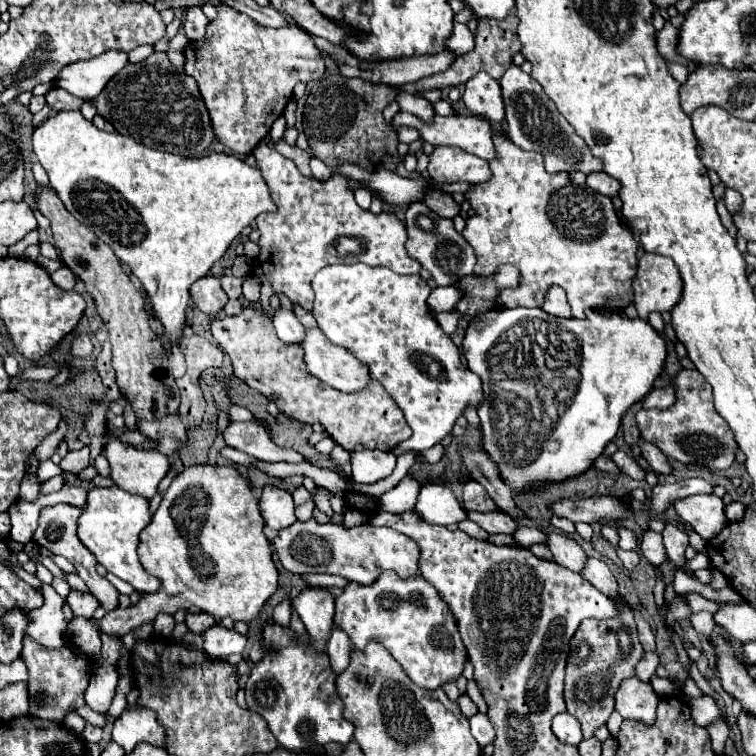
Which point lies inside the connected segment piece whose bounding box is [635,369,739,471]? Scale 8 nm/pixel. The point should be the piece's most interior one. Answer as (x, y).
(691, 431)

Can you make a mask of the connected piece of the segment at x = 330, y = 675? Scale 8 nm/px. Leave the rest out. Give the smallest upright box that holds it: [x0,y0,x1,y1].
[245,647,353,751]

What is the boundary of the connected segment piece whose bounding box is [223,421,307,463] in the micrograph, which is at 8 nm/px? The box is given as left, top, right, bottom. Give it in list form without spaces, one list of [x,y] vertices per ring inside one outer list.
[[[245,421],[245,423],[229,423],[229,427],[225,429],[225,441],[229,447],[239,449],[251,457],[275,463],[275,461],[287,461],[287,463],[301,463],[307,461],[301,453],[293,451],[293,449],[283,449],[279,445],[275,445],[267,433],[263,431],[263,427],[259,423],[253,421]]]

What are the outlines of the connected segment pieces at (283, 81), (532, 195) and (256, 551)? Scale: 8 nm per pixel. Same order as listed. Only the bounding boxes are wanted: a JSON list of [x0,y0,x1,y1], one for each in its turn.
[[185,5,325,155],[463,131,639,319],[95,465,279,637]]

